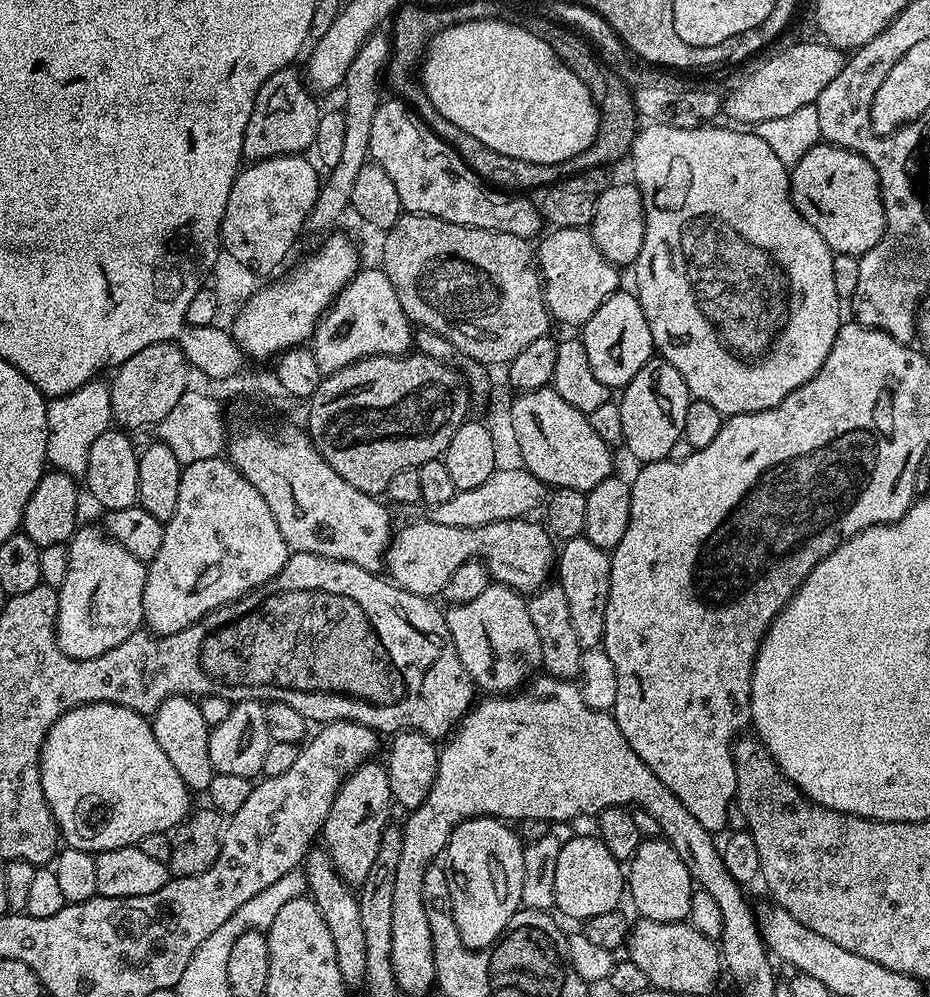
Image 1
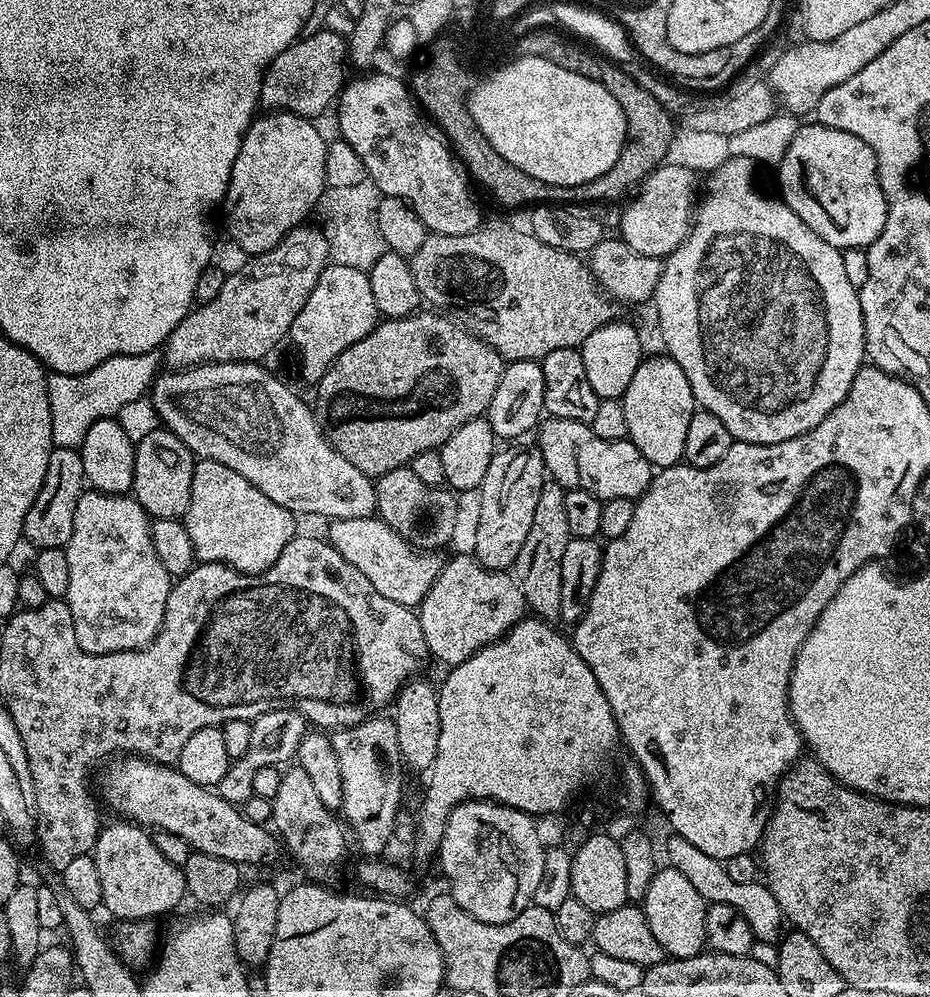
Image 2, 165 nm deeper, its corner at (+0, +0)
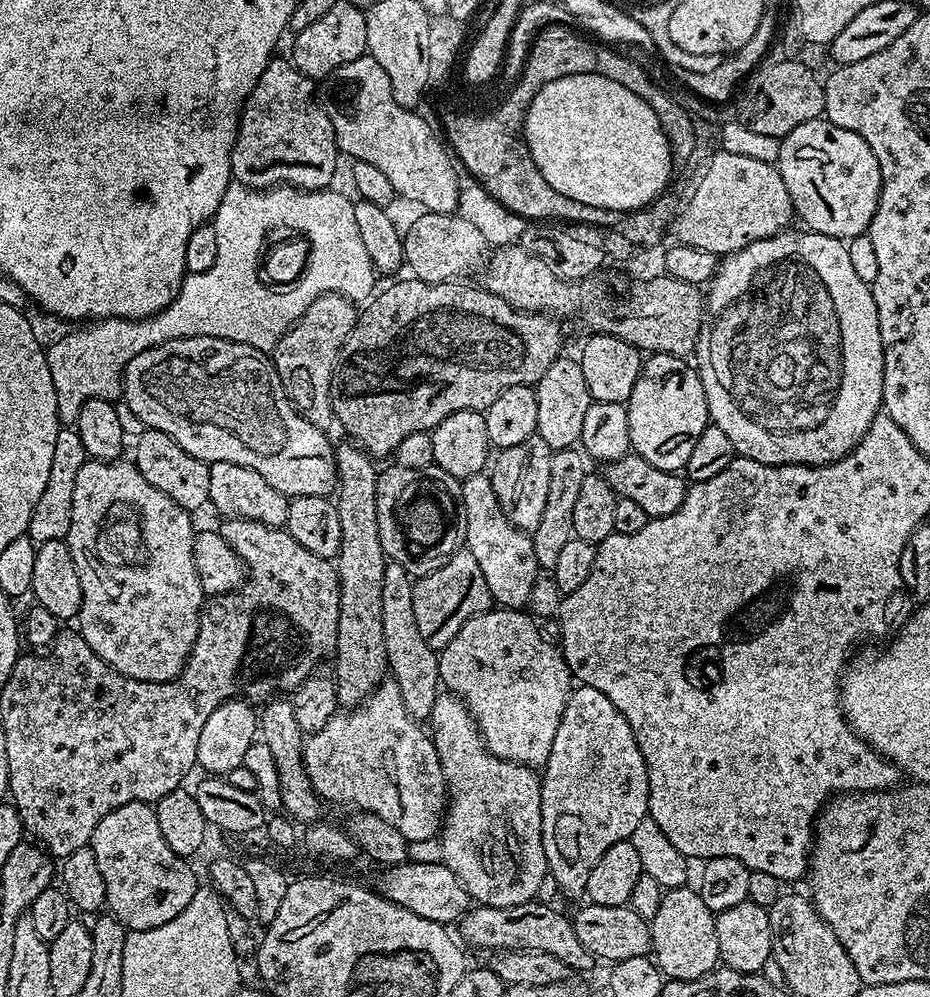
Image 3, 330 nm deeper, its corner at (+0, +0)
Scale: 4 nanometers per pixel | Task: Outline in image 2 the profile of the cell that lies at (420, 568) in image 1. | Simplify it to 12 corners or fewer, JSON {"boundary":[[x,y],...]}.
{"boundary":[[375,515],[332,520],[328,543],[378,594],[415,609],[441,553]]}

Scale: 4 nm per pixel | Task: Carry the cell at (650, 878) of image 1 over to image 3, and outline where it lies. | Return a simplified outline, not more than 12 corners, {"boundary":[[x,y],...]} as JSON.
{"boundary":[[695,887],[665,891],[651,955],[669,980],[720,964],[716,917]]}

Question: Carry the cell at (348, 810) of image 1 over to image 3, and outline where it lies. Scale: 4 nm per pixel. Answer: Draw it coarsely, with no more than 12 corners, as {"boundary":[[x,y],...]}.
{"boundary":[[335,445],[336,698],[388,672],[373,457]]}

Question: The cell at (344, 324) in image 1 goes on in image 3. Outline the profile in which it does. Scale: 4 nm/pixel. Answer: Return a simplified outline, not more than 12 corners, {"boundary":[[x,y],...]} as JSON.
{"boundary":[[323,292],[272,349],[300,416],[333,427],[332,375],[358,308]]}

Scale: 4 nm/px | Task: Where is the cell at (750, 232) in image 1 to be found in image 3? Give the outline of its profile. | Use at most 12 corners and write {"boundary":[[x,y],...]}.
{"boundary":[[847,243],[719,261],[698,364],[737,456],[829,464],[884,403]]}

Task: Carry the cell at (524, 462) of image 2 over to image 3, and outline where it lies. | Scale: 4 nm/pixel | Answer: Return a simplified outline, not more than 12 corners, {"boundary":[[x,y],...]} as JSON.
{"boundary":[[540,436],[490,464],[502,514],[532,533],[542,522],[554,449]]}

